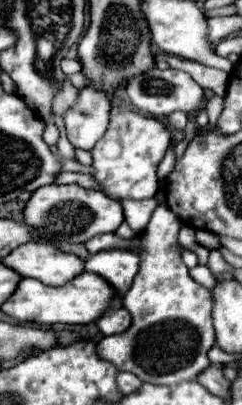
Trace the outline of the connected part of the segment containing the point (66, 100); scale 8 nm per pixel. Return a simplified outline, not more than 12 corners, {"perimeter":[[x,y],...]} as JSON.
{"perimeter":[[66,81],[54,99],[54,113],[64,117],[76,103],[78,89]]}

